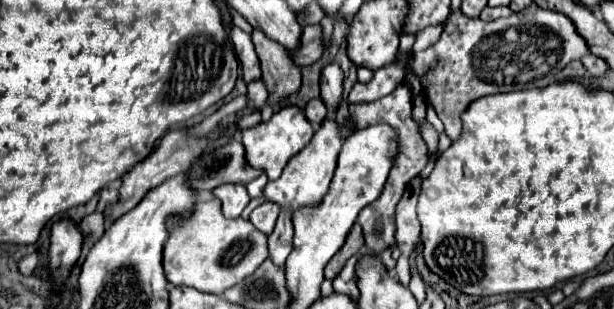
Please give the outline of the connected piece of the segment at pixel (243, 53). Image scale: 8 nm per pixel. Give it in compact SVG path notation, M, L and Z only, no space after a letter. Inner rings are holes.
M231 26L231 42L235 46L237 60L243 68L245 82L251 82L251 80L259 78L261 76L261 66L259 66L259 58L255 54L255 48L253 48L253 42L251 42L251 34L243 32L237 26Z

